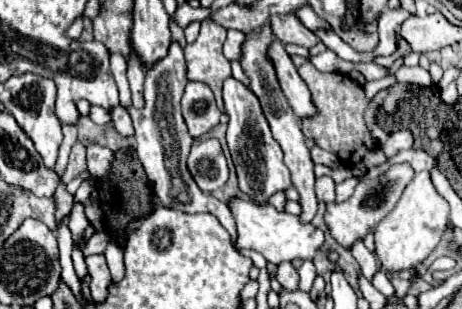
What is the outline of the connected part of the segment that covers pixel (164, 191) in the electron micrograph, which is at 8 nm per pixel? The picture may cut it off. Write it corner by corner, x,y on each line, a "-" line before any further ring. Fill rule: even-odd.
174,41
170,45
168,55
158,61
154,67
146,71
146,83
144,83
144,99
146,107
144,109
132,109
128,111
134,123
136,131
136,153
138,159
144,165
144,171
152,183
154,195
160,199
162,207
184,211
184,213
212,213
216,215
222,223
228,223
228,233
236,237
236,225
234,225
234,215
230,213
230,207
224,205
222,201
214,199
212,195
200,191
200,187
194,183
192,175
186,169
186,159
188,151
194,143
190,137
186,123
180,113
180,97
184,93
188,79
186,79
186,61
182,47

